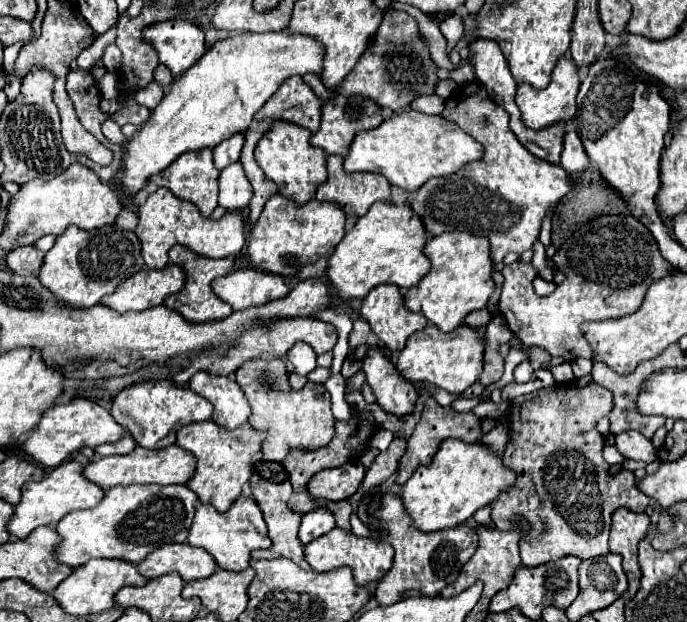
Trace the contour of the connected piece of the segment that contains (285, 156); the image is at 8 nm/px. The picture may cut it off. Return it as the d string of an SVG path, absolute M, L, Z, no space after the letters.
M273 121L267 135L257 143L255 147L255 161L265 171L265 175L275 181L279 187L279 193L283 197L295 199L295 203L305 203L315 197L317 185L327 179L327 167L325 167L325 151L319 147L313 147L309 143L311 131L305 127L291 125L289 121Z

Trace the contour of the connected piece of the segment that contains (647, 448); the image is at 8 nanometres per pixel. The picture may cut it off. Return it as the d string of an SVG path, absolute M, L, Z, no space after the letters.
M623 431L623 433L615 435L615 447L625 457L637 459L637 461L645 461L645 463L651 463L657 457L657 449L639 431Z

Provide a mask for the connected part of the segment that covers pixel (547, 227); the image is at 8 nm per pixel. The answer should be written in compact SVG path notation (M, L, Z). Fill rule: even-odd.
M553 211L547 213L541 227L539 234L539 241L545 246L548 247L551 244L551 220L553 216Z

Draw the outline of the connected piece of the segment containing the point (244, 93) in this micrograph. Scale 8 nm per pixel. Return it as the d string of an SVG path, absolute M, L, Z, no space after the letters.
M287 31L239 33L213 43L207 53L173 81L169 93L151 111L149 121L139 127L125 147L125 189L135 195L145 181L171 165L187 151L215 147L237 131L245 131L255 111L291 75L323 73L323 47L315 37L299 37Z

